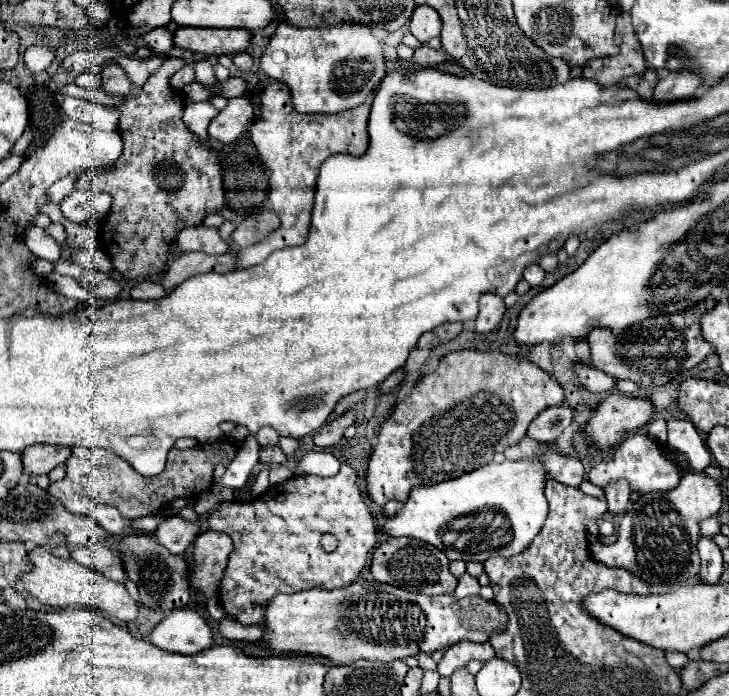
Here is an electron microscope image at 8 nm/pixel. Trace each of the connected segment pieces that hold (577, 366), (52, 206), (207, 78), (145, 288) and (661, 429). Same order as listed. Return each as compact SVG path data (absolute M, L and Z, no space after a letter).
M574 363L574 373L578 375L578 381L582 387L586 387L590 393L602 393L602 391L612 391L616 387L616 379L608 377L606 373L600 373L598 369L584 365L584 363Z
M46 203L40 211L42 211L42 213L46 213L46 215L52 219L52 223L60 223L60 225L64 225L64 223L66 223L66 217L62 215L60 205L56 205L56 203Z
M202 59L198 63L194 63L194 69L196 69L196 81L202 83L202 85L216 85L216 77L214 77L214 69L212 69L212 63L208 59Z
M142 281L136 287L132 287L130 297L132 299L160 299L164 297L166 291L160 283L152 283L152 281Z
M652 419L648 423L648 435L658 443L666 443L666 419Z

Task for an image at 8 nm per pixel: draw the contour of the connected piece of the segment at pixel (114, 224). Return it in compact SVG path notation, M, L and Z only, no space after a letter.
M168 57L168 59L164 61L164 65L160 67L160 71L156 71L154 75L151 75L142 87L134 85L123 69L116 63L110 63L110 65L106 65L106 67L102 69L102 89L110 95L120 94L124 95L126 98L126 103L122 103L122 105L116 105L116 107L114 107L114 109L118 109L118 111L120 111L120 119L122 119L122 121L120 121L120 135L122 135L122 141L124 141L124 155L116 161L116 169L114 169L114 171L104 173L104 177L102 177L102 179L104 179L104 183L106 183L106 193L112 197L112 207L110 207L110 213L108 213L108 217L106 217L106 221L108 221L110 229L112 229L112 235L110 235L110 247L106 247L106 253L110 255L110 259L112 259L112 263L114 263L114 269L116 269L116 271L120 271L124 279L148 279L148 277L154 277L154 275L162 273L162 271L164 271L164 267L166 267L166 261L168 261L168 251L170 251L170 245L176 241L176 235L178 235L184 227L200 225L200 223L204 221L204 217L206 217L206 215L210 215L210 213L218 213L218 209L222 209L222 207L224 207L222 169L220 169L218 157L216 157L216 153L214 153L212 149L202 147L202 145L198 143L196 135L194 135L194 133L190 133L190 131L186 129L186 125L184 125L184 121L182 121L182 109L184 109L184 105L182 105L180 97L172 91L170 83L168 83L168 81L170 81L170 77L172 77L172 75L174 75L174 73L176 73L182 65L184 65L184 59L178 59L178 57Z

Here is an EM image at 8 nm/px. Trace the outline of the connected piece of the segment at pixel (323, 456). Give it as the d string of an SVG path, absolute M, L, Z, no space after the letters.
M310 451L294 467L296 475L322 475L332 477L340 471L340 461L328 451Z

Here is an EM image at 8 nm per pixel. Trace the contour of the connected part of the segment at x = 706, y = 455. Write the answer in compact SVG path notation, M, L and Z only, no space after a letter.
M668 421L668 443L670 447L684 453L692 465L692 471L702 473L710 465L710 451L700 439L696 427L690 421Z

